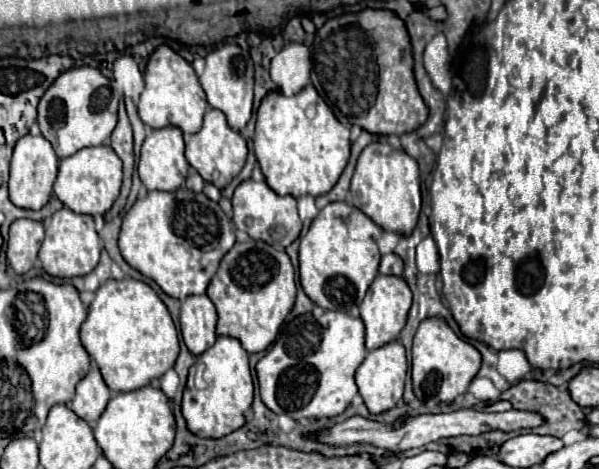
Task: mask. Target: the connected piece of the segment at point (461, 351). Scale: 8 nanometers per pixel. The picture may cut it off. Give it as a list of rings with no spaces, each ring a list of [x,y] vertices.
[[[443,318],[423,320],[413,338],[413,392],[423,404],[449,404],[465,394],[481,368],[481,354],[461,340]]]

